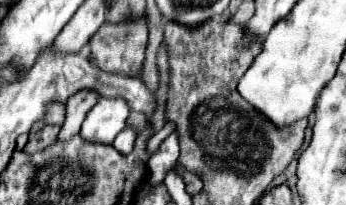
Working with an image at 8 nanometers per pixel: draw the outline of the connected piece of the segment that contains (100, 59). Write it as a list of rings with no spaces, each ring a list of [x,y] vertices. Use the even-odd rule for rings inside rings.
[[[145,18],[135,24],[103,24],[89,44],[93,60],[101,70],[137,76],[143,64],[143,50],[147,48]]]

